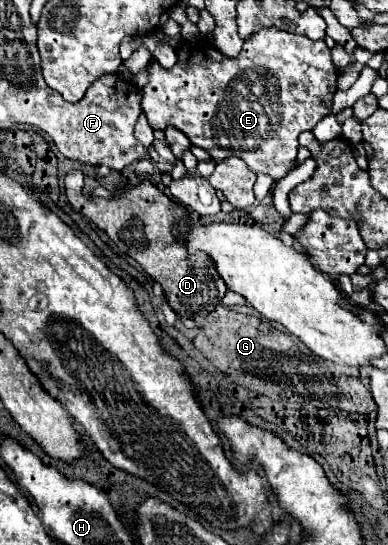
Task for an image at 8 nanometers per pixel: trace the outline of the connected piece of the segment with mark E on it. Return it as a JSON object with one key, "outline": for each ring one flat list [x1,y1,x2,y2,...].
{"outline":[[263,28,259,32,255,32,255,36,249,36,249,40,245,40,243,44,243,50,239,52,237,58,229,60,229,56,217,52,217,48,213,48,213,42,209,38,199,38,199,40,193,40,193,42,187,42,183,40,181,46,177,48,177,64,173,68,163,68,159,62,151,62,147,66,147,74,149,74,149,82,147,86,143,86,143,102,141,102,141,108,149,120,149,126,153,130,167,130,169,126,181,130,189,140,191,144,207,150,213,160,225,160,229,156,237,156,241,160,245,160,245,164,249,164,249,170,255,172,255,174,267,174,271,178,283,178,293,166,295,166,295,158,297,158,297,148,299,148,299,134,305,132,305,130,313,130,315,124,325,118,327,114,333,112,333,96,337,92,337,70,331,62,331,50,327,48,325,42,313,42,309,40,307,36,301,36,301,34,289,34,285,30,277,30,277,28]]}

